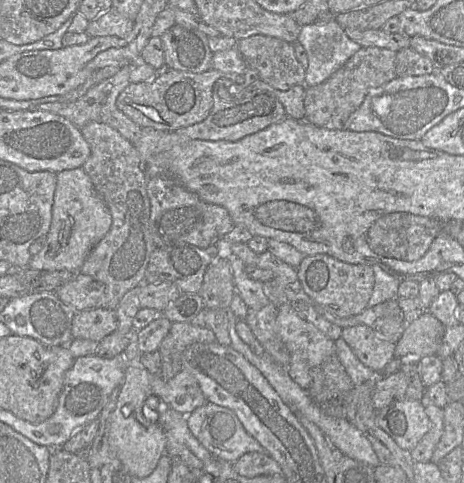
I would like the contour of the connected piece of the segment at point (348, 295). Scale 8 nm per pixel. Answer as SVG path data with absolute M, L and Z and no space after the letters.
M327 254L305 256L297 268L297 275L304 292L314 304L339 318L348 318L363 312L374 288L372 266L349 264Z

